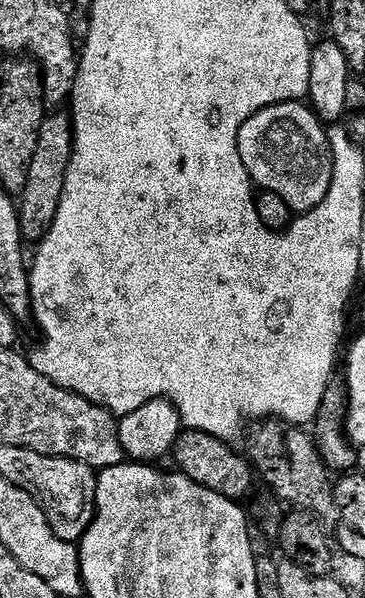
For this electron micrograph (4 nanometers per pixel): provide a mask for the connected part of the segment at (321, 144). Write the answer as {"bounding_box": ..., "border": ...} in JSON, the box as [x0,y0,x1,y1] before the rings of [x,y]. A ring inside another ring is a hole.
{"bounding_box":[240,101,333,215],"border":[[[305,101],[276,103],[256,112],[240,128],[240,160],[259,191],[276,192],[295,215],[316,208],[332,186],[333,156],[327,127]]]}

